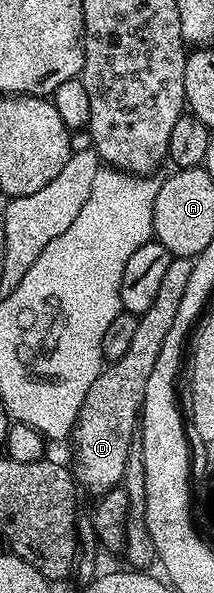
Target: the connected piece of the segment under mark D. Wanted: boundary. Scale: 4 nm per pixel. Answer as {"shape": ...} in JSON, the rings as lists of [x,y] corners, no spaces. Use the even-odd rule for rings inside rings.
{"shape":[[[173,257],[158,286],[154,304],[138,316],[138,328],[126,355],[105,364],[98,379],[94,379],[94,387],[86,391],[86,399],[78,411],[76,425],[72,428],[71,464],[74,466],[75,480],[83,488],[85,485],[93,495],[117,488],[123,482],[126,459],[133,452],[134,438],[138,433],[140,404],[144,398],[146,379],[150,379],[150,371],[154,371],[154,363],[158,360],[158,351],[162,351],[162,342],[166,340],[170,327],[174,327],[178,306],[182,304],[182,294],[186,292],[190,279],[192,263],[191,257]]]}

